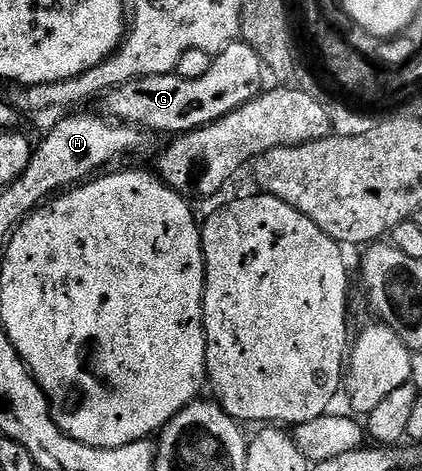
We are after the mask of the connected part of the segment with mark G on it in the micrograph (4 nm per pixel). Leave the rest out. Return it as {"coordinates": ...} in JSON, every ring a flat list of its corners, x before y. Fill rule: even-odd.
{"coordinates":[[236,41,226,44,212,58,209,73,201,77,186,79,174,73,156,73,114,87,102,96,102,114,147,133,164,131,167,137,174,137,221,121,233,109,256,99,265,87,263,75,265,68,259,54,248,43]]}

